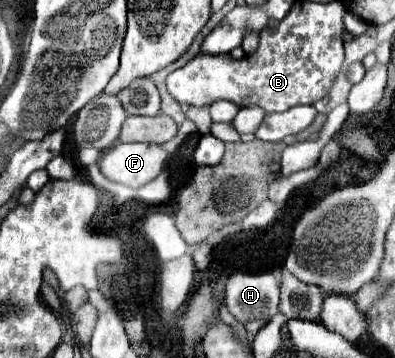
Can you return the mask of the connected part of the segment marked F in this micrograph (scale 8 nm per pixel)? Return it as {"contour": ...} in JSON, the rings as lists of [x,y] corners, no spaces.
{"contour":[[[117,143],[103,153],[99,169],[111,181],[141,187],[163,171],[167,155],[155,143]]]}

